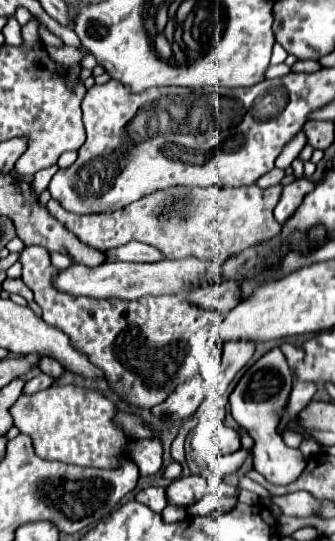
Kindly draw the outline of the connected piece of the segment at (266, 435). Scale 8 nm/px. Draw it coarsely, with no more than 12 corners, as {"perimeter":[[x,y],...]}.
{"perimeter":[[275,347],[229,397],[255,469],[287,485],[305,469],[277,435],[293,373]]}

